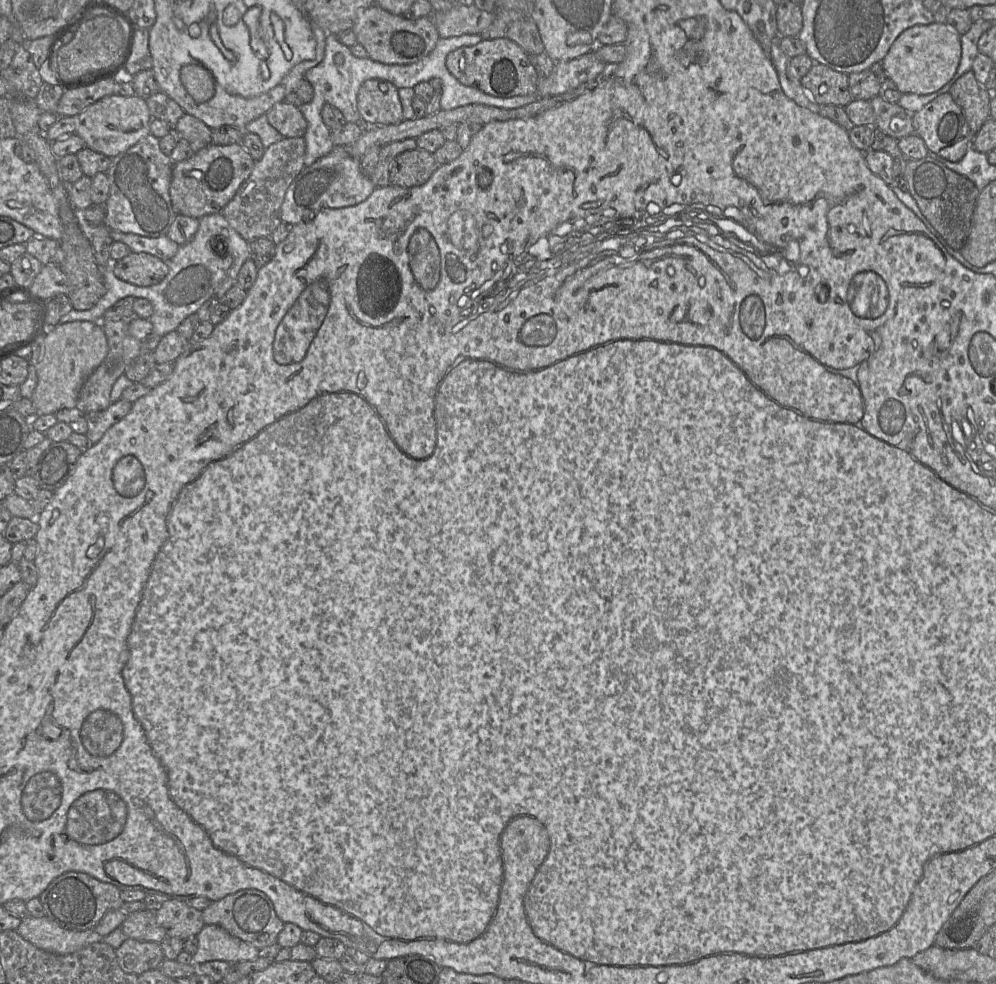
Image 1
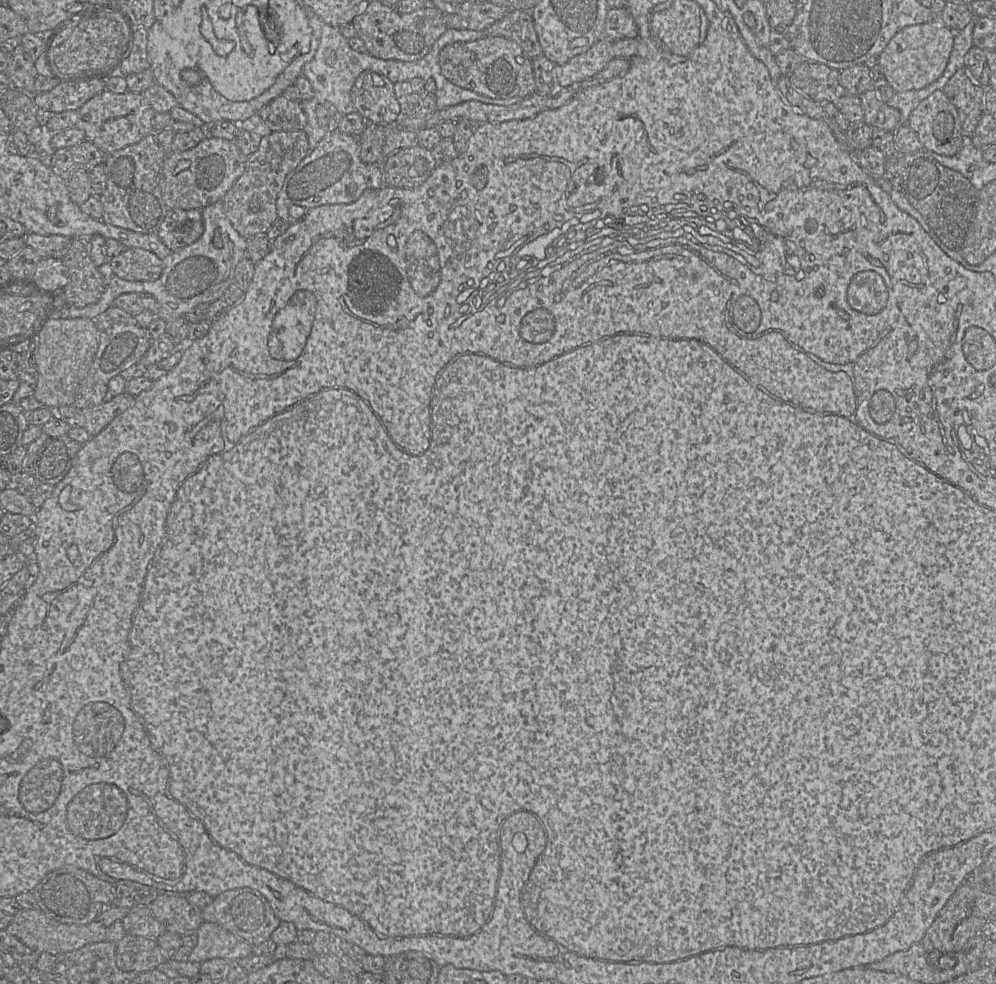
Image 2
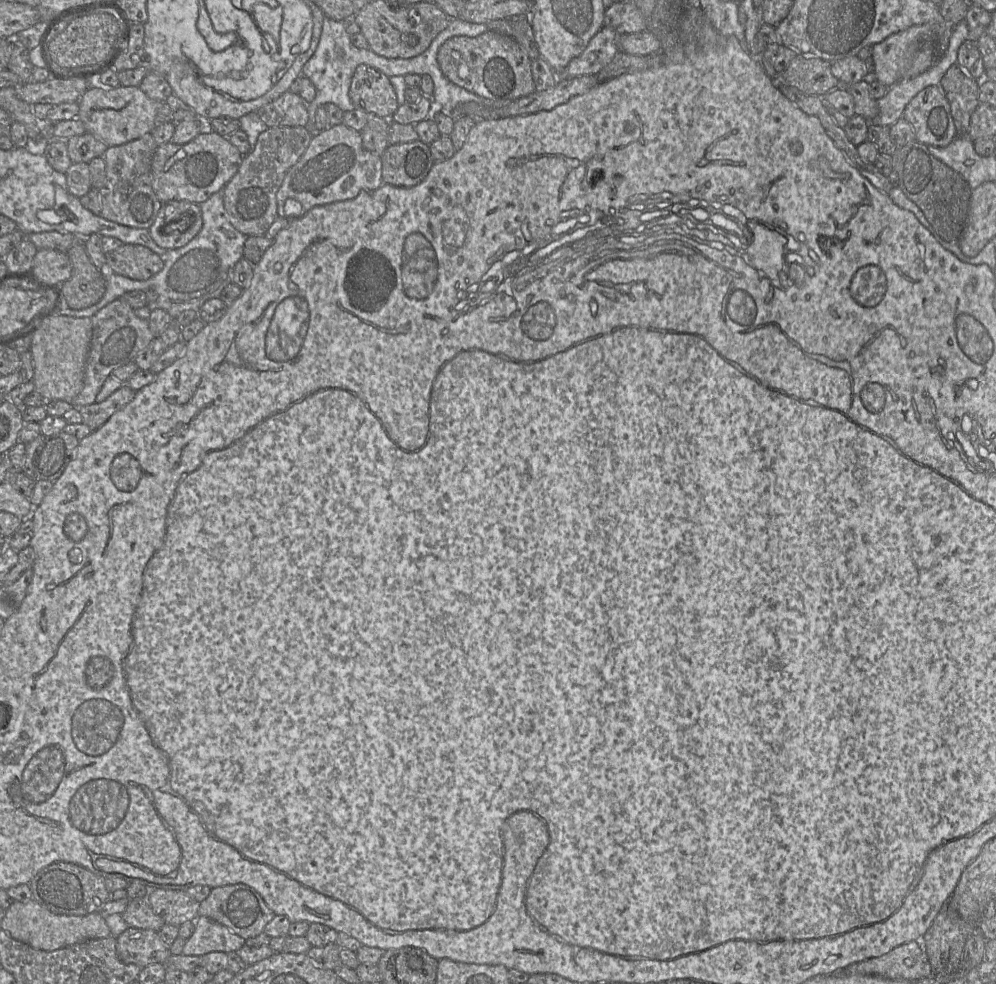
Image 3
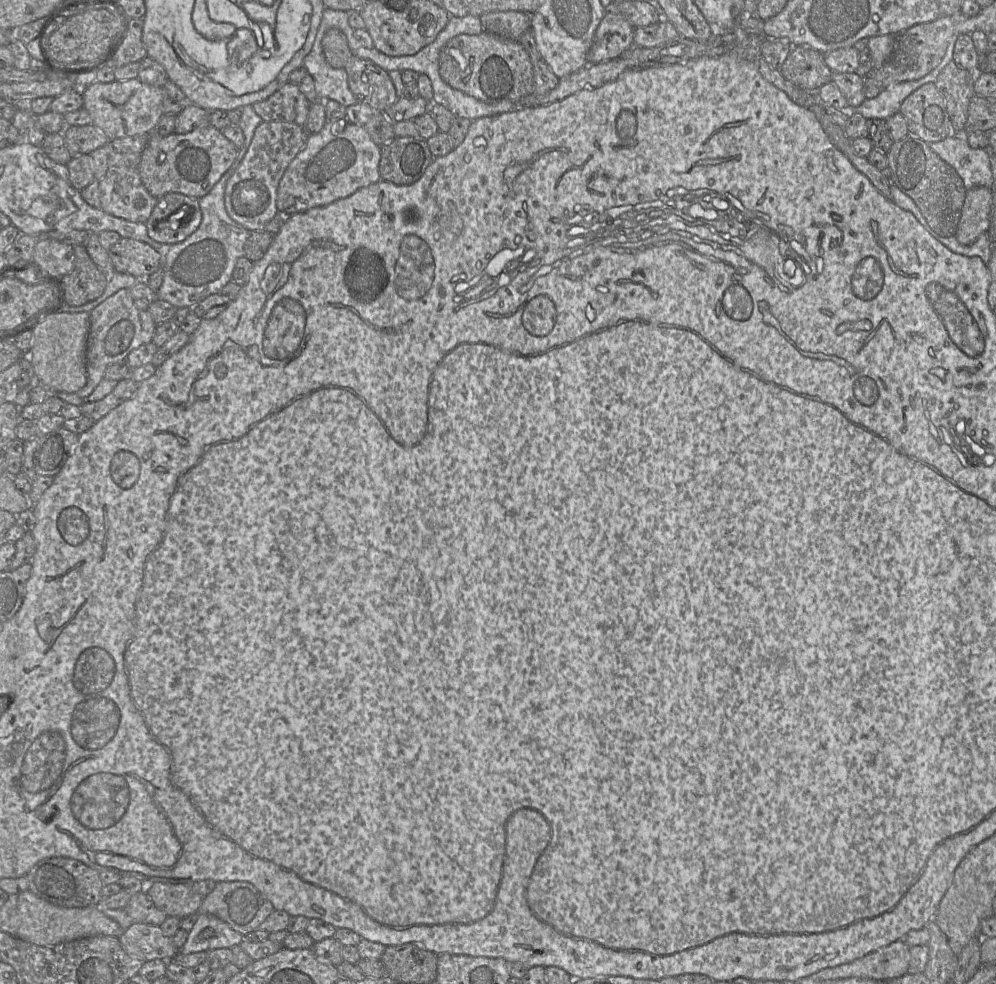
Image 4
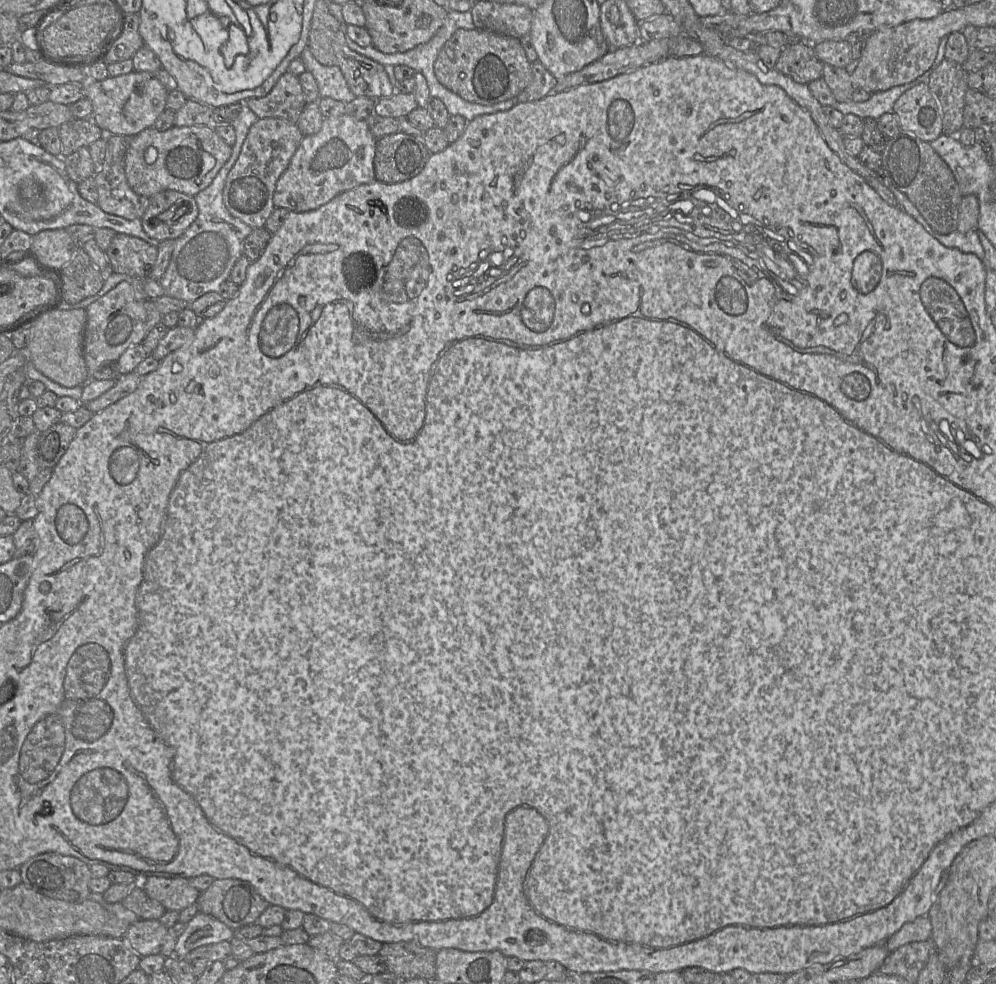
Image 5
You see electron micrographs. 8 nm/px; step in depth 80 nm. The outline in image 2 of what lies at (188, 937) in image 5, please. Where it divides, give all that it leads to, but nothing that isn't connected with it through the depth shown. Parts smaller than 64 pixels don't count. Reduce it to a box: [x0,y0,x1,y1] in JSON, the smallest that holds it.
[188,921,252,963]

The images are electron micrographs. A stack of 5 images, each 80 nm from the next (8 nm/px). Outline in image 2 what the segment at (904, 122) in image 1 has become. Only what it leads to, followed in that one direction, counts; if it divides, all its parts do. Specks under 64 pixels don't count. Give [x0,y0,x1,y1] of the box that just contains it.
[859,89,902,132]

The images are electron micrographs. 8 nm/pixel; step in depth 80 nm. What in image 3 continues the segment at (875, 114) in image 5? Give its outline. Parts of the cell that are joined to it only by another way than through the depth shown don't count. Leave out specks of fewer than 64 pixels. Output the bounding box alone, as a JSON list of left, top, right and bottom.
[870,20,968,126]

